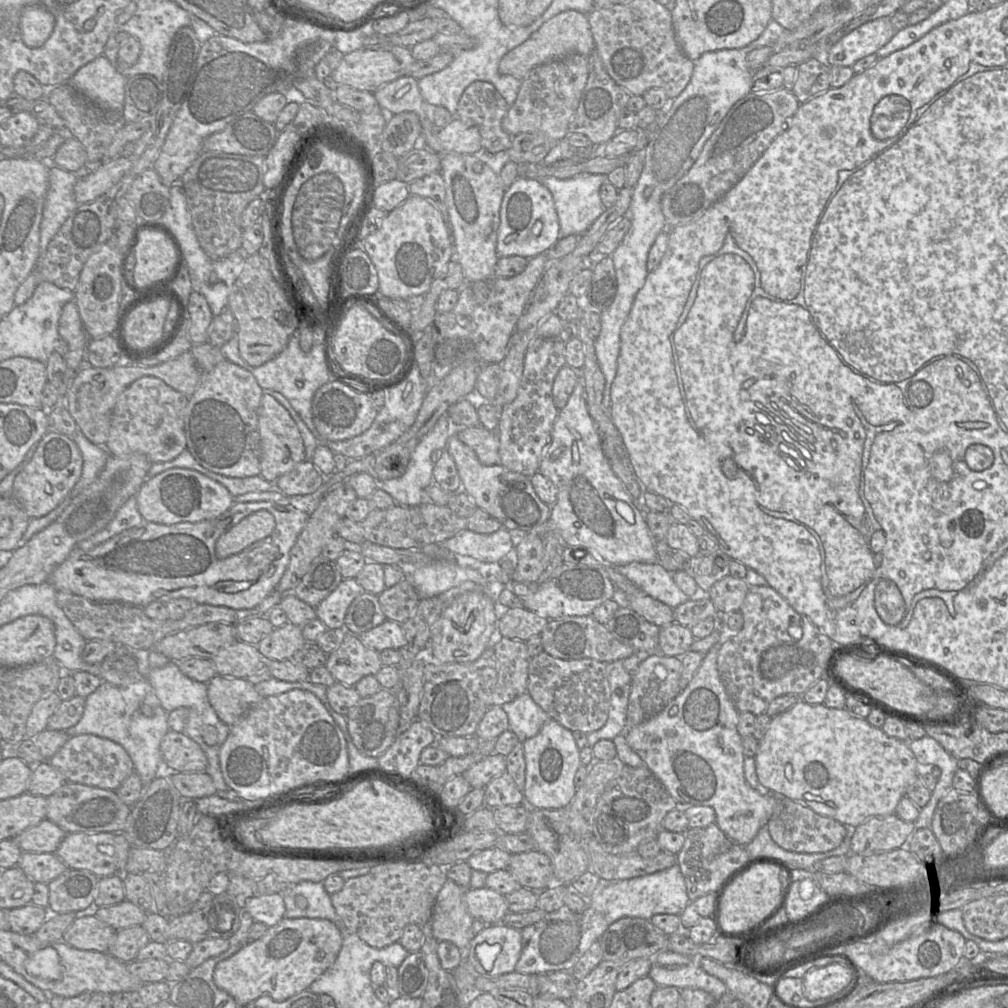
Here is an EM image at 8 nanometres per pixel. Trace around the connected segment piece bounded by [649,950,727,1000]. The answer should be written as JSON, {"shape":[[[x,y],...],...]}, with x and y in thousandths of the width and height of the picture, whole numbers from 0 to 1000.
{"shape":[[[664,942],[648,949],[644,968],[652,978],[692,980],[704,985],[710,992],[721,985],[721,978],[716,972],[700,965],[683,948]]]}

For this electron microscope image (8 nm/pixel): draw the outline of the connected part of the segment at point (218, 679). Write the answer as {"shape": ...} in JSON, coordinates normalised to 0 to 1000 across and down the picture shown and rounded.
{"shape":[[[216,669],[205,677],[205,689],[217,713],[228,721],[260,693],[245,674]]]}

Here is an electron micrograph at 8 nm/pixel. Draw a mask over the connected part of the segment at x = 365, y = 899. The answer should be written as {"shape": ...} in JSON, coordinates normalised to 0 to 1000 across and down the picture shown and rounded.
{"shape":[[[386,855],[369,860],[365,867],[344,873],[340,881],[328,888],[329,897],[343,921],[371,940],[395,935],[406,917],[417,920],[428,914],[434,888],[443,873],[441,860],[421,855]]]}

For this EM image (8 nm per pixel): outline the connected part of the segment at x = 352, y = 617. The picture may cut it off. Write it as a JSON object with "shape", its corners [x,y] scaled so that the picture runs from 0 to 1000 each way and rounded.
{"shape":[[[360,587],[347,599],[341,615],[341,624],[345,628],[357,630],[382,615],[375,591]]]}

